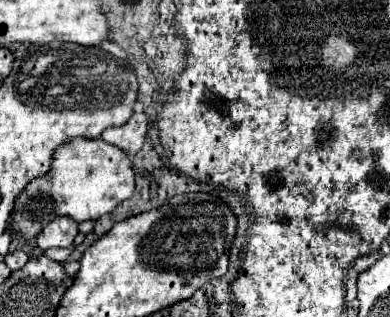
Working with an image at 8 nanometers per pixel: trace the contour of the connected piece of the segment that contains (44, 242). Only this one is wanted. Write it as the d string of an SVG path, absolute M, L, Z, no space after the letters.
M56 218L54 222L48 222L42 228L36 242L40 250L68 248L74 242L76 234L78 234L78 222L74 222L72 218Z

